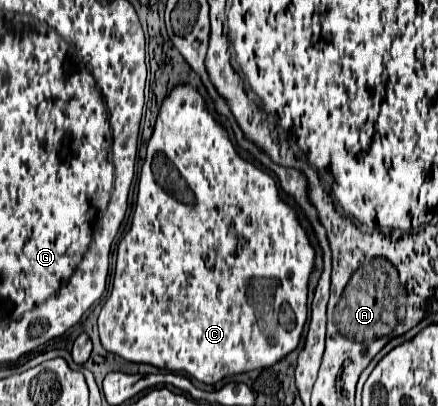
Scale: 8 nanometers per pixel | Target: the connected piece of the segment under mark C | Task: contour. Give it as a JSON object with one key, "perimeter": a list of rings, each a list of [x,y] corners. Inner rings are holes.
{"perimeter":[[[189,83],[177,85],[163,99],[153,135],[147,143],[131,229],[119,243],[113,289],[97,320],[101,343],[109,353],[131,363],[149,363],[173,373],[187,373],[207,385],[215,385],[229,375],[271,367],[297,349],[307,321],[309,275],[315,269],[315,249],[309,233],[299,223],[297,211],[281,199],[277,181],[243,159],[235,151],[235,145],[205,145],[205,137],[227,137],[223,133],[225,127],[207,109],[197,87]],[[157,153],[163,153],[171,163],[177,161],[173,165],[179,177],[149,171]],[[243,205],[251,205],[247,217],[257,225],[257,231],[249,241],[239,243],[235,257],[223,255],[223,239]],[[285,309],[291,309],[295,315],[293,329],[287,329],[279,321]]]}

